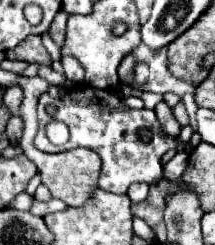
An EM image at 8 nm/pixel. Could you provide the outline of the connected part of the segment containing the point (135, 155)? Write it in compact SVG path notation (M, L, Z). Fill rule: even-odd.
M70 88L64 98L52 98L48 92L44 92L38 98L38 134L36 134L36 148L42 152L66 152L78 146L94 150L102 158L102 174L98 186L106 192L114 194L126 194L128 186L134 182L148 182L154 184L162 178L162 164L160 158L168 150L186 148L192 152L192 144L182 144L178 138L166 136L162 132L162 126L158 124L158 118L152 110L132 110L120 102L120 96L116 94L116 88L112 90L98 90L98 88ZM54 104L58 108L56 118L64 122L70 128L70 138L62 146L54 146L46 136L46 126L52 120L44 112L44 106Z

